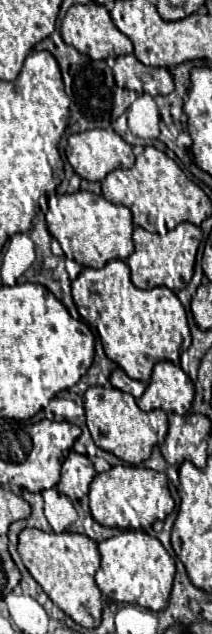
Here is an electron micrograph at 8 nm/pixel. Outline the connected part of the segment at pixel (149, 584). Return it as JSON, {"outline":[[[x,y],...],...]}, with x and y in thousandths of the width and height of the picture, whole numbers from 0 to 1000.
{"outline":[[[599,836],[571,839],[561,845],[467,855],[467,871],[476,871],[476,896],[458,899],[448,915],[467,931],[505,943],[646,953],[722,965],[750,965],[788,956],[825,909],[825,886],[741,849],[665,836]]]}

